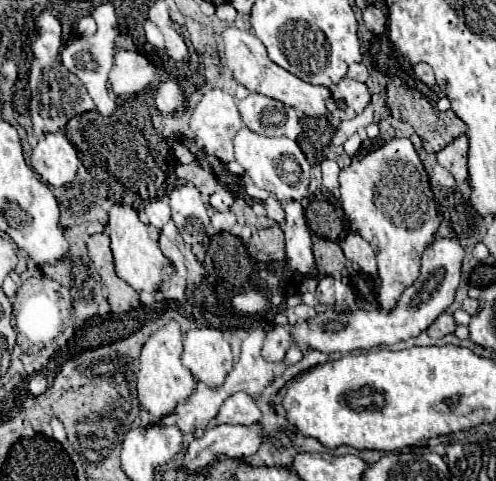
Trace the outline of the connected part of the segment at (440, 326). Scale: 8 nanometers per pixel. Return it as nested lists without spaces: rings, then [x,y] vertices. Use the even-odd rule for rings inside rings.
[[[444,312],[444,314],[440,314],[440,316],[434,320],[434,324],[432,324],[426,332],[428,332],[430,338],[442,338],[442,336],[454,332],[454,328],[456,328],[456,324],[454,324],[452,314]]]

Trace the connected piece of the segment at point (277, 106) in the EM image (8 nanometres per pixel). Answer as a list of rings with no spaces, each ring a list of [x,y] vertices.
[[[252,92],[248,98],[238,102],[238,108],[244,124],[256,134],[286,136],[290,140],[296,140],[302,132],[296,110],[264,94]]]

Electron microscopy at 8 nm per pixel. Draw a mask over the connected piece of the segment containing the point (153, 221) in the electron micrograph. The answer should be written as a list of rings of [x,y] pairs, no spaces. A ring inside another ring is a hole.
[[[168,197],[161,200],[151,200],[145,206],[145,213],[149,223],[158,229],[161,229],[168,220],[171,219],[171,209],[168,203]]]

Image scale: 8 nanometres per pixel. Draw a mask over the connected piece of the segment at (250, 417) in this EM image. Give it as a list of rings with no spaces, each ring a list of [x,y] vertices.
[[[236,392],[224,400],[216,422],[220,424],[254,424],[260,422],[262,412],[256,406],[256,400],[246,392]]]

